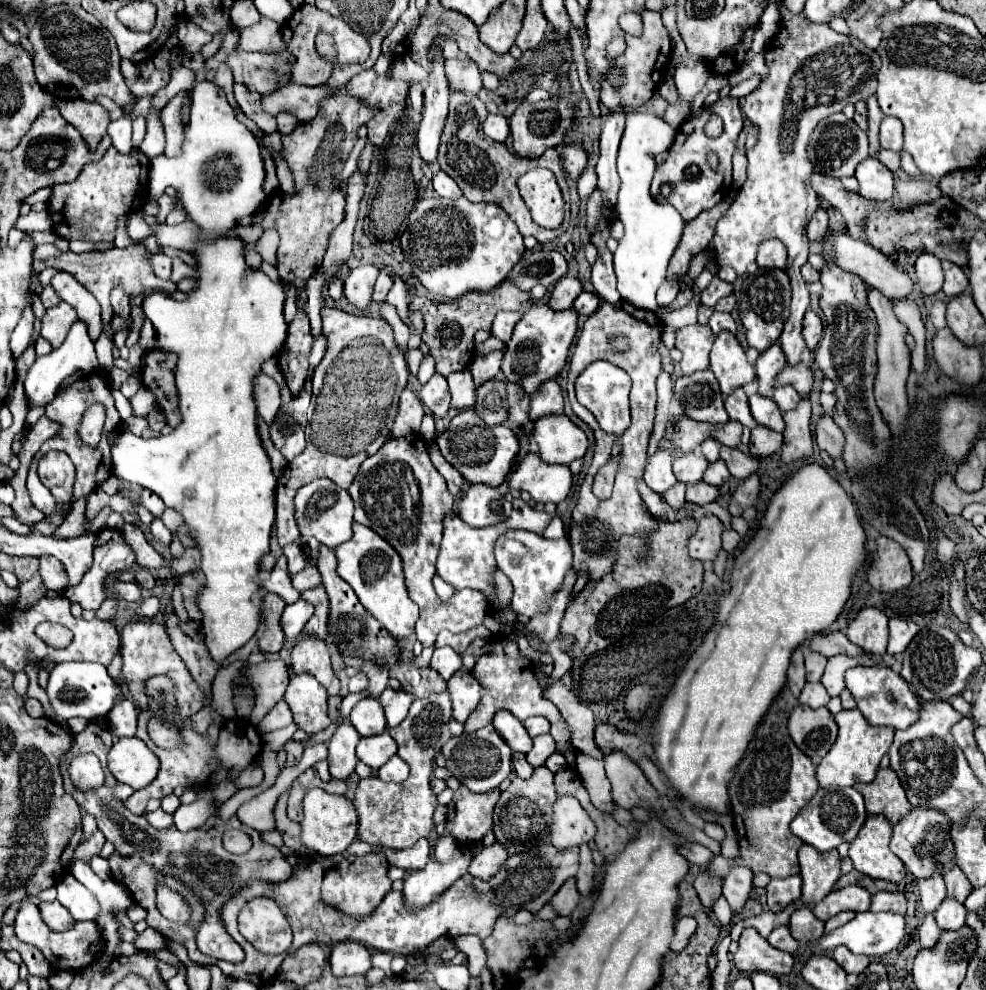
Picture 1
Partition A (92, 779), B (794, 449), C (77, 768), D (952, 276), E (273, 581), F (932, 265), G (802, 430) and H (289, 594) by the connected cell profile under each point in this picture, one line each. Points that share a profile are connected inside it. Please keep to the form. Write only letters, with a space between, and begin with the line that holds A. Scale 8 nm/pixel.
A C
B G
D
E H
F

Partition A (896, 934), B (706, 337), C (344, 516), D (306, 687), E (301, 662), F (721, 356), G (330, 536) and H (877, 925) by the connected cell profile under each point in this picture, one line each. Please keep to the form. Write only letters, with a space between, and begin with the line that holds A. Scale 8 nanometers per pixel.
A H
B
C G
D
E
F

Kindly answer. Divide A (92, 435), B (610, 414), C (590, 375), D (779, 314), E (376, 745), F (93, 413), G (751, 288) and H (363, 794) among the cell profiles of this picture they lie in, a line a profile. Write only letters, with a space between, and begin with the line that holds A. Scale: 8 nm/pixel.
A F
B C
D G
E
H

